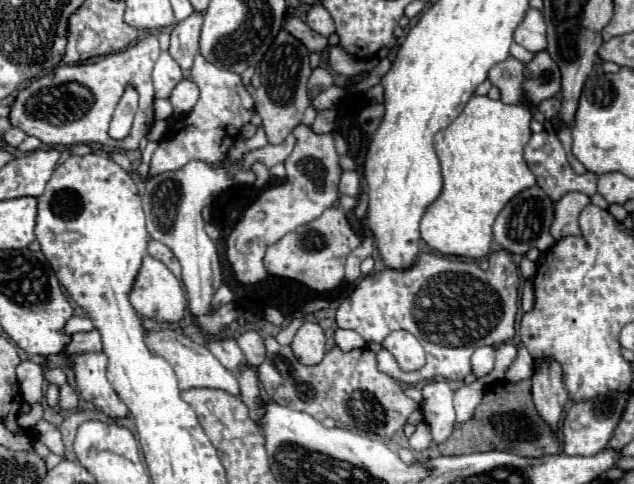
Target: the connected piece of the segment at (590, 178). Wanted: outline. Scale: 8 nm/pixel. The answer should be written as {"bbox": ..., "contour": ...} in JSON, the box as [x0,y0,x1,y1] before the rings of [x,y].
{"bbox":[523,131,597,203],"contour":[[[541,131],[541,133],[535,133],[529,143],[525,145],[525,151],[523,151],[523,157],[525,157],[525,163],[527,167],[531,169],[531,173],[535,175],[537,179],[537,185],[551,197],[553,203],[557,203],[565,193],[569,191],[579,191],[579,193],[585,193],[589,197],[593,197],[597,193],[597,177],[593,173],[585,173],[585,175],[577,175],[569,161],[567,161],[567,155],[565,155],[565,149],[561,145],[561,141],[557,139],[555,133],[549,133],[549,131]]]}

